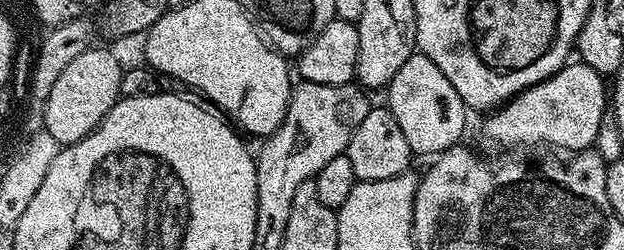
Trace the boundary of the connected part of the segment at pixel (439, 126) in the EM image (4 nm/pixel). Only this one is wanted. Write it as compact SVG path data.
M415 54L396 70L396 78L385 89L385 103L392 118L400 125L400 130L408 141L411 153L415 157L437 157L439 152L447 152L453 144L463 139L462 131L466 128L468 109L460 94L456 94L456 86L444 78L444 70L432 62L432 58Z

